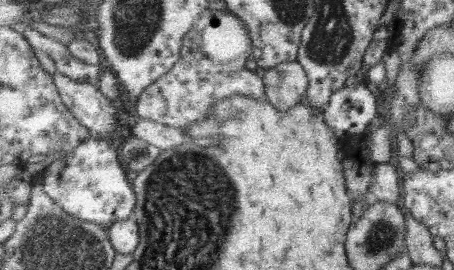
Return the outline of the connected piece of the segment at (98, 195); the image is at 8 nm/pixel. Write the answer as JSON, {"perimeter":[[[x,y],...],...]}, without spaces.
{"perimeter":[[[88,138],[65,157],[55,160],[43,175],[45,191],[53,200],[74,217],[97,222],[108,228],[117,221],[125,221],[137,207],[134,185],[127,181],[120,155],[115,145],[100,138]]]}

